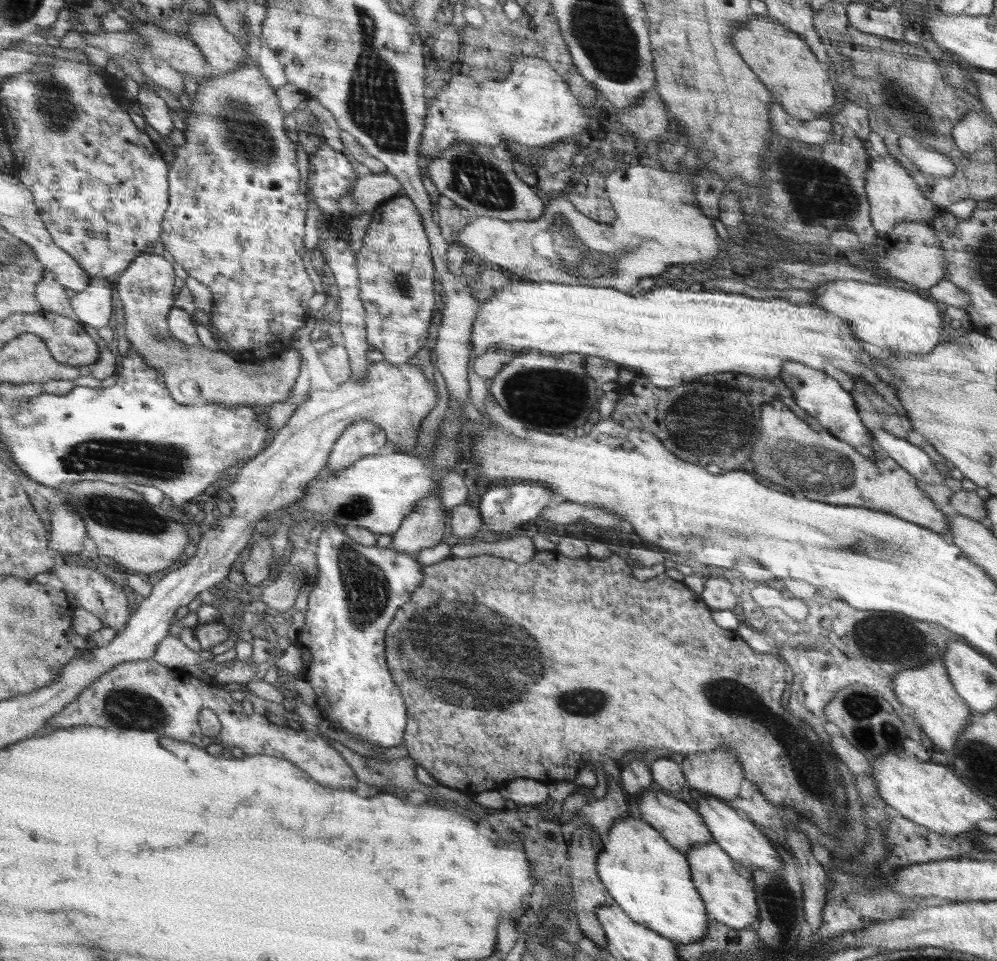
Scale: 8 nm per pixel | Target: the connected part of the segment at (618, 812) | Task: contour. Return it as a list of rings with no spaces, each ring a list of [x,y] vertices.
[[[615,780],[607,781],[607,792],[603,798],[590,799],[582,807],[582,822],[596,828],[596,832],[604,837],[614,826],[614,820],[625,818],[628,814],[628,804],[625,793]]]

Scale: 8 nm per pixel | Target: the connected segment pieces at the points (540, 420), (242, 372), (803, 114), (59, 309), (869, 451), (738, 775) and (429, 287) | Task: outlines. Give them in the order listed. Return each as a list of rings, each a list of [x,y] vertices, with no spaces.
[[[536,349],[525,350],[516,355],[508,364],[504,364],[500,372],[488,380],[491,394],[495,397],[496,403],[504,412],[522,422],[526,428],[538,432],[550,432],[550,426],[554,434],[560,434],[567,429],[575,429],[582,424],[586,425],[586,420],[594,406],[598,404],[598,398],[605,394],[602,388],[596,386],[596,381],[588,372],[584,370],[585,356],[580,354],[550,354],[548,351]]]
[[[142,253],[127,271],[116,278],[118,291],[126,316],[126,336],[164,377],[172,396],[180,404],[193,405],[196,401],[212,401],[224,405],[284,402],[292,394],[292,386],[302,369],[300,350],[290,348],[273,359],[258,362],[239,362],[236,357],[206,346],[188,346],[170,336],[170,315],[176,306],[176,280],[174,264],[164,256]]]
[[[754,16],[748,28],[740,28],[736,32],[736,44],[740,44],[740,52],[744,52],[744,60],[760,72],[760,80],[768,84],[774,92],[775,104],[787,114],[802,121],[812,121],[820,117],[829,117],[828,110],[836,104],[834,84],[828,74],[820,68],[820,62],[806,41],[783,24],[766,16]]]
[[[56,279],[53,282],[42,280],[36,288],[36,295],[42,302],[43,310],[78,320],[79,316],[72,304],[72,298],[66,292],[66,286]]]
[[[786,362],[778,378],[782,379],[785,386],[794,393],[796,404],[799,404],[800,408],[814,416],[825,430],[839,437],[840,440],[846,440],[848,444],[852,444],[852,447],[861,456],[868,459],[875,456],[877,448],[874,437],[872,437],[870,429],[860,419],[854,397],[840,386],[840,383],[831,373],[827,374],[826,372],[820,372],[820,370],[814,370],[806,364],[802,364],[802,362]]]
[[[730,750],[688,755],[680,766],[695,795],[736,798],[744,780],[744,770]]]
[[[404,193],[376,207],[367,228],[356,256],[359,296],[366,309],[367,340],[373,349],[382,352],[384,360],[398,365],[412,358],[428,336],[434,310],[431,246],[428,246],[423,216]]]

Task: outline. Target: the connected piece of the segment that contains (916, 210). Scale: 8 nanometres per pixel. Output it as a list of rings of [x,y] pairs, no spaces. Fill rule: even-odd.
[[[879,156],[874,159],[867,173],[868,200],[871,203],[871,218],[880,236],[892,231],[896,224],[904,222],[930,222],[939,216],[939,209],[924,196],[914,177],[892,156]]]

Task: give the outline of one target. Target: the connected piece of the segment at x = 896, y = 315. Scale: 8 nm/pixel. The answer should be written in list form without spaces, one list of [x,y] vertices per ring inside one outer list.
[[[832,280],[810,291],[815,292],[814,305],[848,320],[856,337],[880,348],[892,348],[900,354],[928,354],[942,340],[944,326],[940,320],[940,308],[934,306],[932,298],[926,300],[916,291],[858,280]]]

